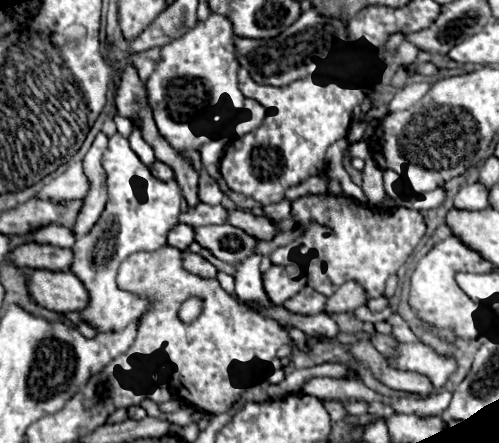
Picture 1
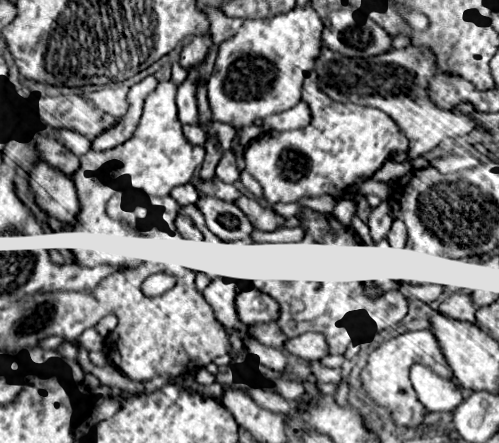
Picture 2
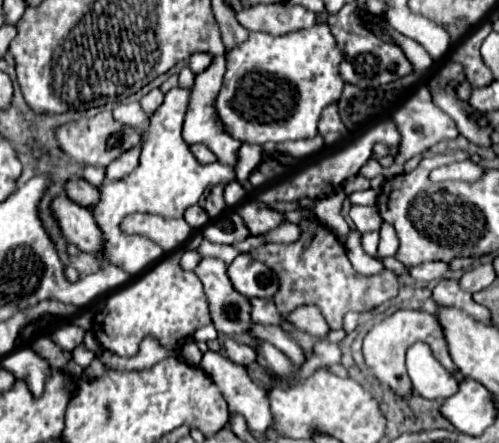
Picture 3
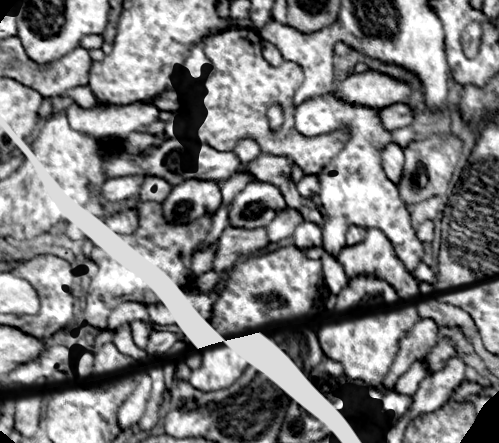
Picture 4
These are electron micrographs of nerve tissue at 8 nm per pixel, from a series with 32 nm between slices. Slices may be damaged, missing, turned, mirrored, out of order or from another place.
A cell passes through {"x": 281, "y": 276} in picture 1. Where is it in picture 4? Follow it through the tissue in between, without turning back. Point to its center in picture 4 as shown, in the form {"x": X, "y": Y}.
{"x": 184, "y": 203}

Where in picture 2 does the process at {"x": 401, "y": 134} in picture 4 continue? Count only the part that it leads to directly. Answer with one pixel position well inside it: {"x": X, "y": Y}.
{"x": 77, "y": 144}

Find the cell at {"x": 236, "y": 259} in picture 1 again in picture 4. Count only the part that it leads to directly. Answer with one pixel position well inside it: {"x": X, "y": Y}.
{"x": 256, "y": 204}

